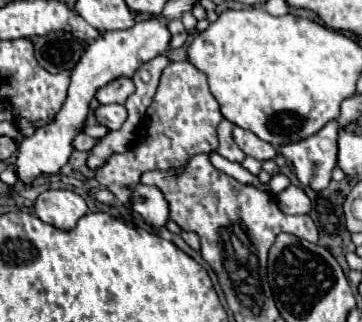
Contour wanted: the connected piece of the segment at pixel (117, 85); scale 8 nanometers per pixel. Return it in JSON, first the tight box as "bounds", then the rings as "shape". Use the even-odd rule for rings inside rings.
{"bounds":[96,76,134,104],"shape":[[[122,76],[122,78],[116,78],[116,80],[108,82],[106,86],[102,86],[96,92],[96,98],[100,104],[124,104],[130,94],[134,94],[134,84],[132,84],[132,80]]]}

